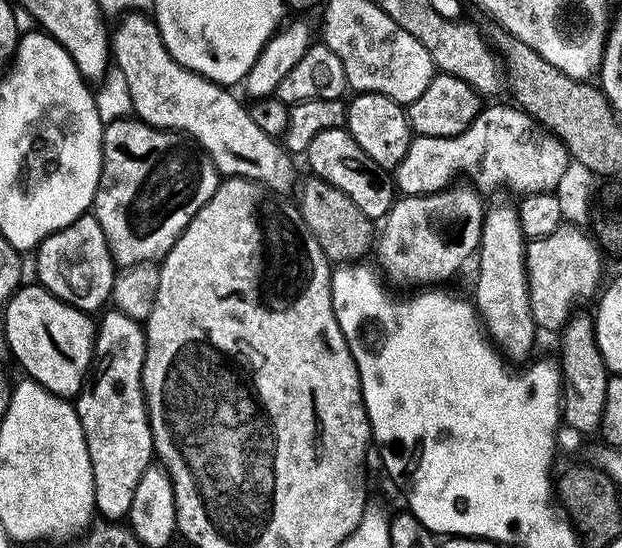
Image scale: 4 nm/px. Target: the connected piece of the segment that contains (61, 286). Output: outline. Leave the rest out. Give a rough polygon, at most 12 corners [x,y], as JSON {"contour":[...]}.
{"contour":[[94,214],[36,249],[39,283],[96,314],[118,269]]}

